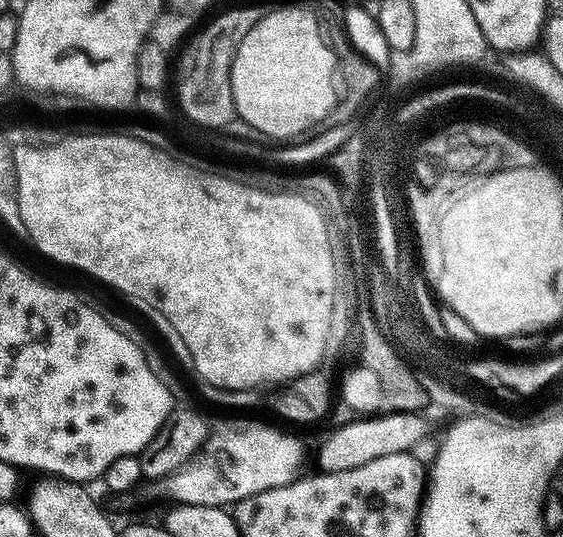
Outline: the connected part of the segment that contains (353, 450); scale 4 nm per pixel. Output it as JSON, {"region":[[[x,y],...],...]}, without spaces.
{"region":[[[394,411],[387,414],[376,414],[371,418],[357,418],[353,424],[344,424],[336,428],[320,444],[320,472],[341,472],[366,466],[374,458],[386,454],[398,454],[414,448],[420,440],[422,417],[413,411]]]}

